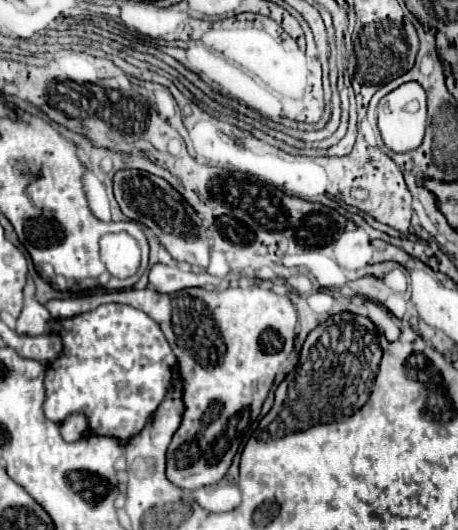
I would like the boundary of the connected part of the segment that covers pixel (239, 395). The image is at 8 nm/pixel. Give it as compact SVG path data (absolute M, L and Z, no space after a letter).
M146 287L142 291L126 289L126 291L110 291L100 295L80 295L62 301L54 299L46 303L46 309L50 311L52 319L70 319L74 315L92 311L98 305L106 305L106 303L124 303L144 311L150 319L154 319L160 325L162 333L166 335L178 359L184 415L166 453L168 479L174 485L188 491L222 481L244 439L244 429L248 429L250 423L254 423L260 415L262 403L272 387L270 383L274 383L278 367L294 351L294 329L298 317L292 301L288 297L278 297L276 293L264 291L260 287L254 289L228 287L224 291L206 291L206 289L192 287L170 295L160 295L152 287Z

